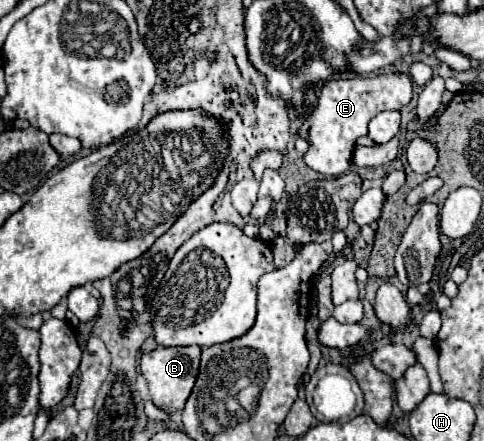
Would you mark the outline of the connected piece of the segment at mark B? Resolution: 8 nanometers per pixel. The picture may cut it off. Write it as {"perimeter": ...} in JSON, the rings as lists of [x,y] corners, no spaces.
{"perimeter":[[[197,345],[189,347],[157,347],[141,357],[141,373],[149,383],[151,401],[165,413],[175,413],[183,409],[199,371],[199,355],[201,349]]]}

